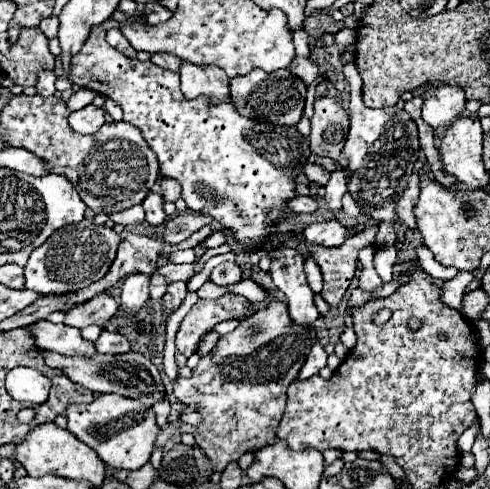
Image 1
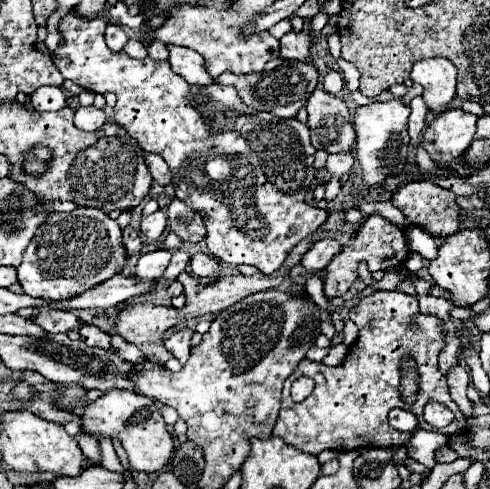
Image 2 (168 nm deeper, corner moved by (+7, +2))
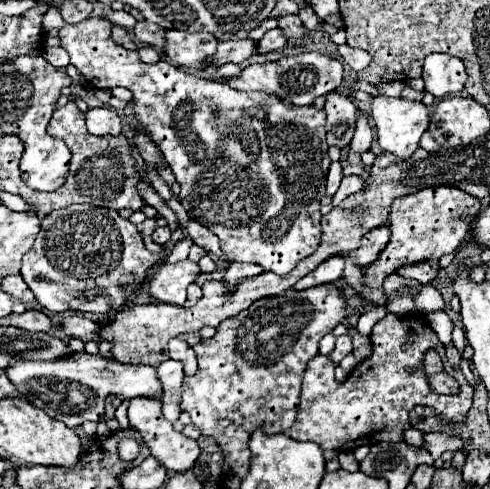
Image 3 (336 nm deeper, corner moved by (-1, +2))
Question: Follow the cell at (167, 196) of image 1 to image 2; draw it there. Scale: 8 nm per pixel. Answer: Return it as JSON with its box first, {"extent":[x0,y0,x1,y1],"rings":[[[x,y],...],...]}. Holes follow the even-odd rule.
{"extent":[144,152,172,186],"rings":[[[144,152],[144,158],[146,158],[146,164],[148,164],[148,168],[150,168],[152,178],[154,178],[160,186],[172,184],[172,174],[170,174],[170,170],[168,170],[168,164],[166,164],[160,156],[150,154],[150,152]]]}

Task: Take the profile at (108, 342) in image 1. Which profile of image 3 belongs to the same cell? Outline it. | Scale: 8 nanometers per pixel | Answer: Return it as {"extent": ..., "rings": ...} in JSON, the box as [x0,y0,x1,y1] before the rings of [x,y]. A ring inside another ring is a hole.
{"extent":[62,316,100,342],"rings":[[[68,316],[62,320],[62,330],[70,336],[70,338],[80,338],[82,342],[88,342],[88,340],[94,340],[94,342],[100,342],[100,330],[98,330],[98,322],[92,322],[84,316]]]}

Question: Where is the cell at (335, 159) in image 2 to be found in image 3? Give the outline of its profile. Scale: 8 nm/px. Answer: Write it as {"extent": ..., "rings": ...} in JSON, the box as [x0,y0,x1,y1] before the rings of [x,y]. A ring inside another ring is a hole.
{"extent":[350,112,374,152],"rings":[[[358,112],[358,118],[356,118],[356,132],[354,132],[354,138],[350,142],[350,152],[366,152],[370,150],[372,146],[372,140],[374,140],[374,134],[372,134],[372,128],[368,124],[368,118],[366,114]]]}

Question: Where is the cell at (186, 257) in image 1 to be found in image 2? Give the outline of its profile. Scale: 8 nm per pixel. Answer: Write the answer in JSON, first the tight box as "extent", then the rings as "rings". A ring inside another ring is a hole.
{"extent":[134,248,172,278],"rings":[[[164,248],[148,252],[148,254],[142,254],[138,258],[134,276],[136,278],[160,278],[164,274],[166,266],[170,264],[170,258],[172,258],[172,252],[164,250]]]}

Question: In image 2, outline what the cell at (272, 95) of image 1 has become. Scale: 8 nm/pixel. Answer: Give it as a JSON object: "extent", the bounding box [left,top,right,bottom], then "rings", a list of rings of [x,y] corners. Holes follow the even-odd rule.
{"extent":[216,58,320,118],"rings":[[[276,58],[276,60],[270,60],[262,72],[252,72],[252,74],[226,72],[226,74],[218,76],[216,82],[218,84],[232,84],[238,90],[240,98],[248,106],[252,106],[254,110],[264,110],[264,112],[270,112],[280,118],[290,118],[290,116],[296,116],[302,106],[306,106],[310,94],[314,92],[316,84],[318,84],[318,78],[320,78],[320,72],[310,62]]]}

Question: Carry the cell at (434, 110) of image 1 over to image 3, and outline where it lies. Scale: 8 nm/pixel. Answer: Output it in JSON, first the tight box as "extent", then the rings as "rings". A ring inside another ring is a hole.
{"extent":[424,54,466,98],"rings":[[[428,54],[424,60],[424,90],[430,92],[434,98],[456,96],[464,90],[466,84],[466,68],[460,58],[450,54]]]}

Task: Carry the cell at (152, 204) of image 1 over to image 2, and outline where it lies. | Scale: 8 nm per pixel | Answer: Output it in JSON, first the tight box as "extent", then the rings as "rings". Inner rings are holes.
{"extent":[140,210,166,240],"rings":[[[158,210],[158,212],[142,218],[140,230],[148,240],[158,240],[162,236],[162,232],[166,230],[166,214],[164,214],[164,210]]]}

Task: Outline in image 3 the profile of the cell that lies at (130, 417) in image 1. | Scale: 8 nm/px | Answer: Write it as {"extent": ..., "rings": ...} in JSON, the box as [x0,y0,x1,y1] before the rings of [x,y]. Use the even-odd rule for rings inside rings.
{"extent":[128,398,200,472],"rings":[[[132,398],[128,404],[128,420],[132,424],[132,428],[136,428],[140,432],[140,436],[144,438],[144,444],[150,448],[150,454],[170,472],[186,472],[192,468],[192,464],[196,462],[200,448],[196,444],[196,440],[186,438],[182,432],[176,432],[172,428],[172,424],[164,418],[162,414],[162,404],[158,400],[150,400],[150,398]]]}

